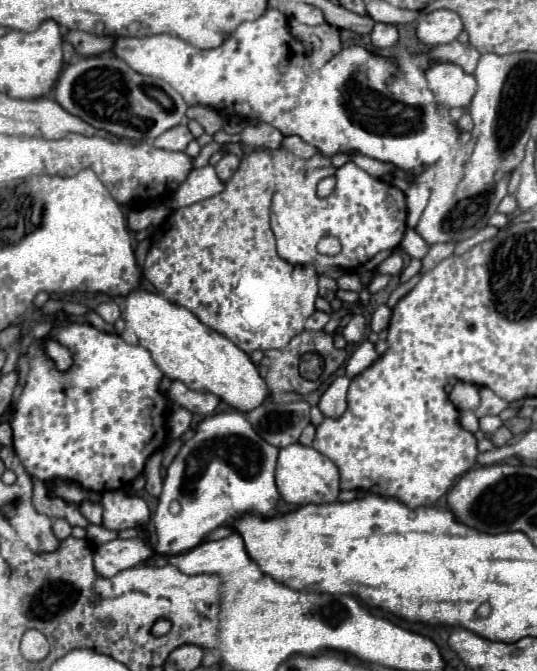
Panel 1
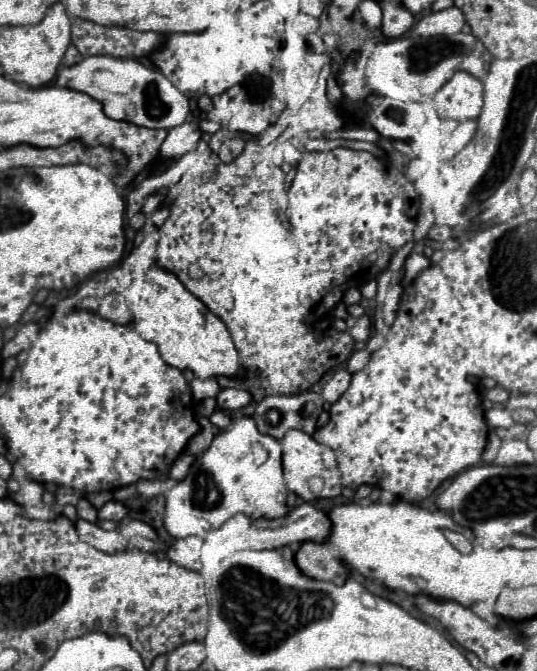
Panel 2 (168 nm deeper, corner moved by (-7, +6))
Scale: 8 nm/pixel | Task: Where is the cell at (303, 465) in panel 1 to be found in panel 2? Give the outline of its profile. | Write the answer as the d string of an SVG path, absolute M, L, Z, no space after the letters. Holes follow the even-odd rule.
M289 430L281 440L283 446L283 474L285 484L291 492L301 496L303 500L315 498L335 498L341 494L341 472L331 448L313 440L313 436L305 434L303 430Z

